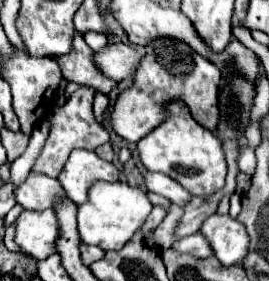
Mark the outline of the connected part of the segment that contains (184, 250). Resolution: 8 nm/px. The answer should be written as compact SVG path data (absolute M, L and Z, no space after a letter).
M197 232L197 234L191 234L191 236L185 236L177 242L173 242L171 246L177 254L189 254L193 258L209 258L213 256L213 250L209 248L207 240Z

